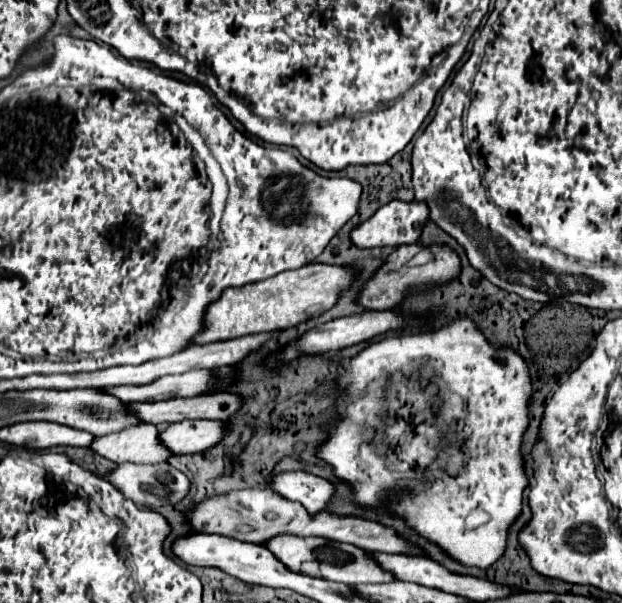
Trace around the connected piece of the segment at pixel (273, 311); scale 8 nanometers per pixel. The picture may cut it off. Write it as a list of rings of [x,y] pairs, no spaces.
[[[307,264],[299,270],[289,270],[277,274],[275,278],[267,278],[263,282],[227,288],[219,300],[211,302],[205,308],[203,328],[189,344],[211,344],[219,340],[231,340],[247,334],[275,332],[297,326],[313,316],[319,316],[335,306],[339,292],[347,288],[353,280],[353,270],[345,266],[329,266],[329,264]]]

